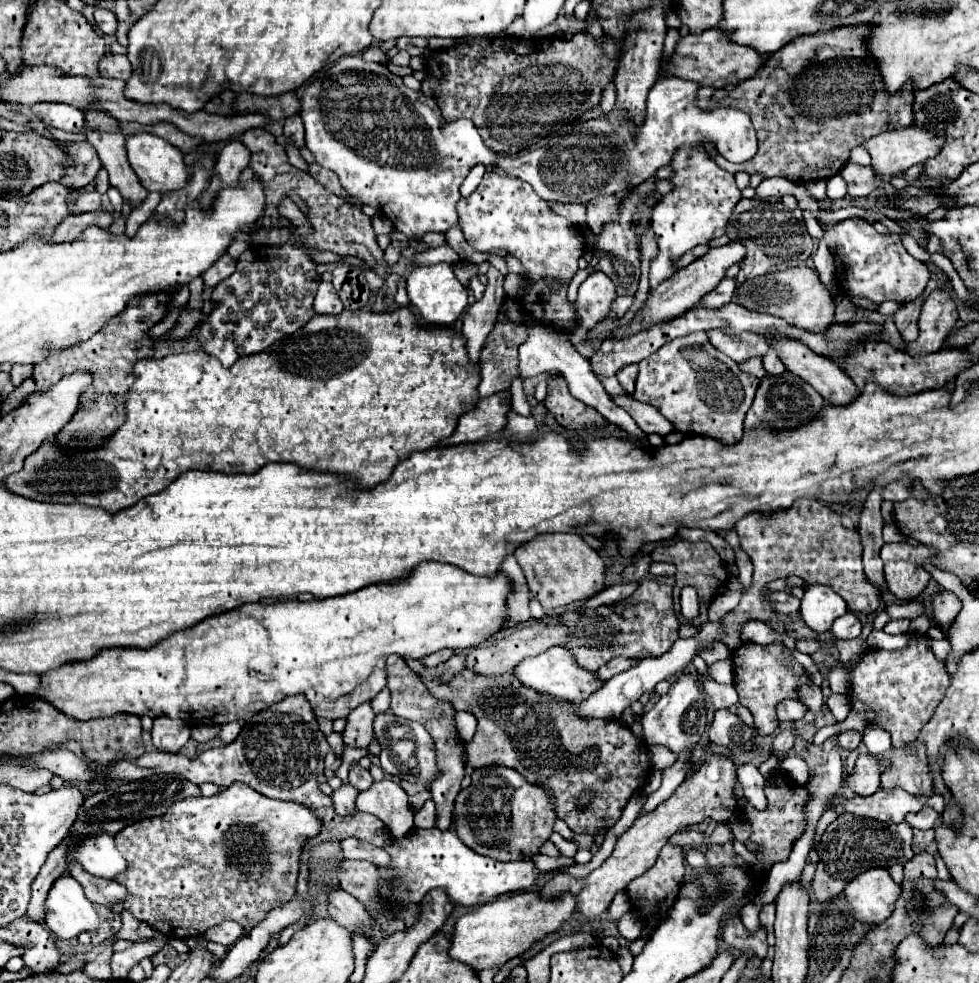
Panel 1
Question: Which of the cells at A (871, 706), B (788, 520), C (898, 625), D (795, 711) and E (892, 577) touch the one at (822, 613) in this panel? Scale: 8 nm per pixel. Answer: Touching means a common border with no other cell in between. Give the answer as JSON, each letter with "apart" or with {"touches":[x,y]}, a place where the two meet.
{"A":"apart","B":{"touches":[832,589]},"C":"apart","D":"apart","E":"apart"}

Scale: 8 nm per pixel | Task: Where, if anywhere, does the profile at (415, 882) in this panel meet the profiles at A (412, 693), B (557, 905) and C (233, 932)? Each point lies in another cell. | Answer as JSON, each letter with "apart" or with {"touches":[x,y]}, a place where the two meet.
{"A":{"touches":[442,830]},"B":{"touches":[498,897]},"C":"apart"}

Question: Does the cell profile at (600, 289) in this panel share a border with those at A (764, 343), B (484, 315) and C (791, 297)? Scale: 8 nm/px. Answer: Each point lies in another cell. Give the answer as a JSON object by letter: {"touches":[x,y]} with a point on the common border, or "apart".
{"A":"apart","B":"apart","C":"apart"}

